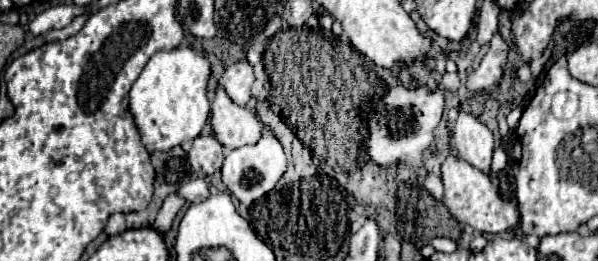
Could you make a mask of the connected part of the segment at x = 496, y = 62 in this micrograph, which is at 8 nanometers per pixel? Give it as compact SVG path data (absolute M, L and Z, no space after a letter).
M499 32L490 41L490 52L482 58L480 66L468 76L466 88L470 92L482 92L486 88L492 88L504 74L506 60L508 60L508 44L502 40Z

